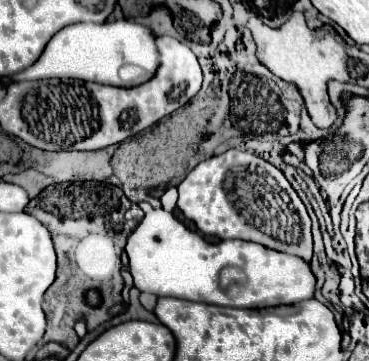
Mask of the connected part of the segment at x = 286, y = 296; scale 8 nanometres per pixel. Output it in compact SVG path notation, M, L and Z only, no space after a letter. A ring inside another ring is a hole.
M139 224L127 238L127 256L135 288L157 296L173 296L233 308L271 308L309 300L315 292L315 276L305 260L245 240L207 242L185 224ZM227 264L245 266L245 274L249 278L245 286L221 290L219 270Z

